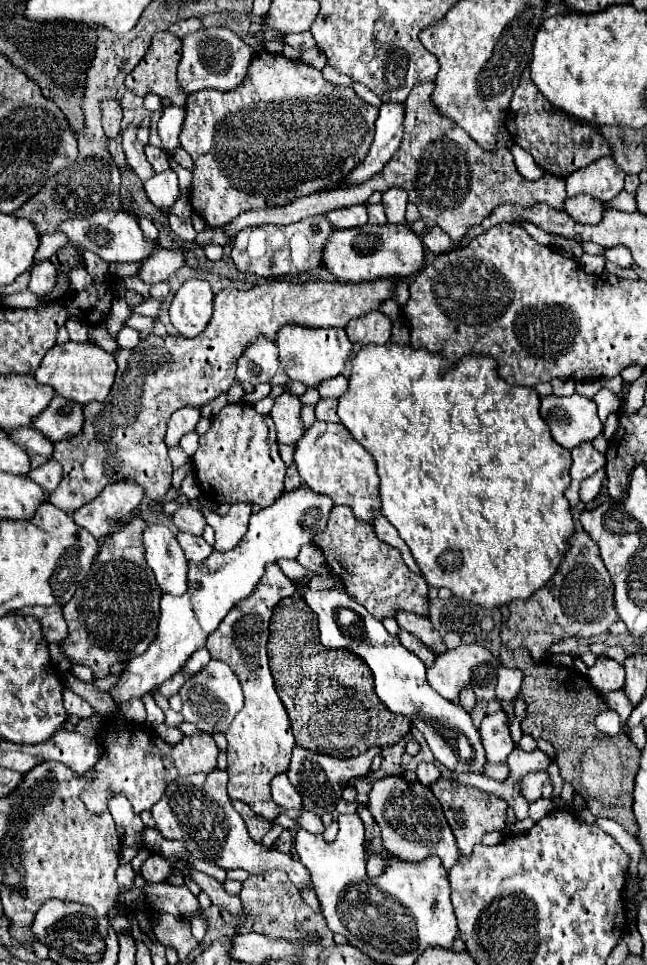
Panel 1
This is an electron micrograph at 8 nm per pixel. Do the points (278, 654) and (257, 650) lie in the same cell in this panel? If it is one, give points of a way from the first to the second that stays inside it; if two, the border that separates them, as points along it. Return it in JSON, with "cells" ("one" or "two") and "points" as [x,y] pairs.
{"cells":"two","points":[[285,709],[275,687],[275,679],[273,679],[273,674],[268,664],[267,653],[268,636],[270,633],[269,623],[273,609],[281,599]]}

